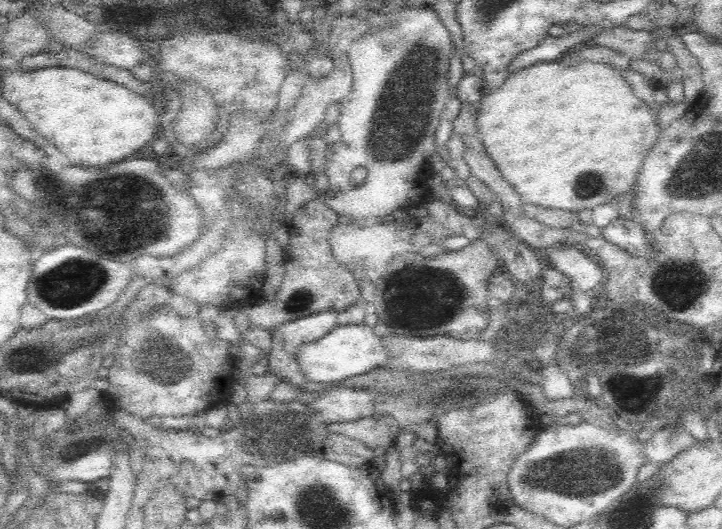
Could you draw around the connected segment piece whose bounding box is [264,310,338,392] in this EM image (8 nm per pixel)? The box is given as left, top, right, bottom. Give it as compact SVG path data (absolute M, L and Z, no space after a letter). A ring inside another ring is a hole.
M324 310L318 314L310 314L306 318L296 318L292 322L278 326L276 330L272 330L272 346L270 346L270 352L264 356L264 364L270 368L268 372L272 372L280 380L280 384L288 384L298 392L302 388L302 384L308 380L304 378L304 374L298 368L296 348L302 346L304 342L316 342L318 338L324 338L324 334L330 334L336 328L336 316L338 316L338 312Z

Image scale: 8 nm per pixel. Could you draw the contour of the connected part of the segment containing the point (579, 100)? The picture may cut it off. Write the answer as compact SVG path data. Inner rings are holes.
M570 54L510 74L510 78L480 100L478 106L476 128L484 152L502 178L522 196L524 204L542 208L580 212L582 208L596 208L616 196L628 194L640 178L642 160L652 152L652 146L658 144L656 140L660 140L656 110L634 96L622 72L606 64L572 60Z

